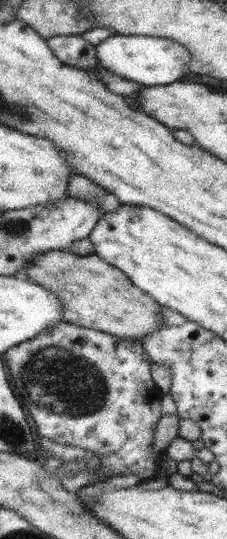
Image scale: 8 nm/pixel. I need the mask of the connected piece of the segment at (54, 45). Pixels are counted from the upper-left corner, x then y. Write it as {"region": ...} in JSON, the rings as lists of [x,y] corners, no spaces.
{"region":[[[80,35],[54,36],[46,43],[54,56],[71,68],[91,69],[97,66],[95,47],[81,39]]]}

